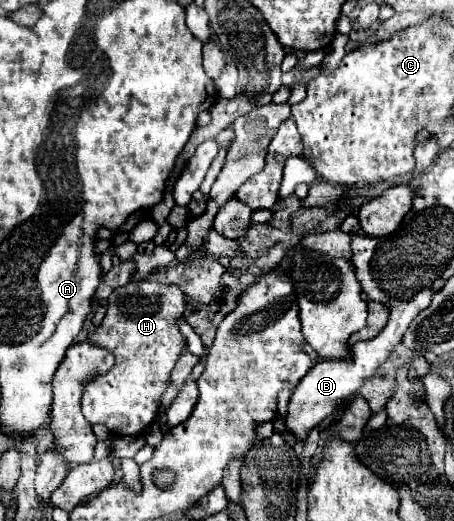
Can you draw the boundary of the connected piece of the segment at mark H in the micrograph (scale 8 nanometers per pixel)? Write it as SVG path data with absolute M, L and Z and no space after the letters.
M137 280L111 292L107 314L99 330L89 334L89 340L93 346L111 350L115 366L103 378L95 378L85 386L83 416L89 424L105 424L117 436L137 436L149 428L171 370L185 348L185 338L175 324L183 312L185 294L175 284Z

